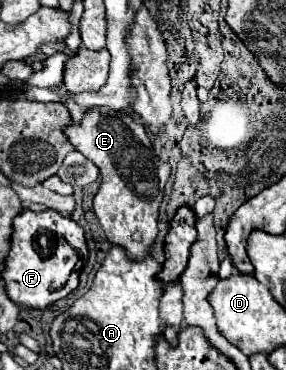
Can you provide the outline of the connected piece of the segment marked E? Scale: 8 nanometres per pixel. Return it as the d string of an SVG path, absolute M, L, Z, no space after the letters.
M90 107L80 125L72 121L64 127L64 135L76 151L100 169L102 183L94 197L94 213L108 241L122 245L134 259L150 253L158 233L158 207L170 175L170 165L162 163L154 153L144 125L132 113Z

